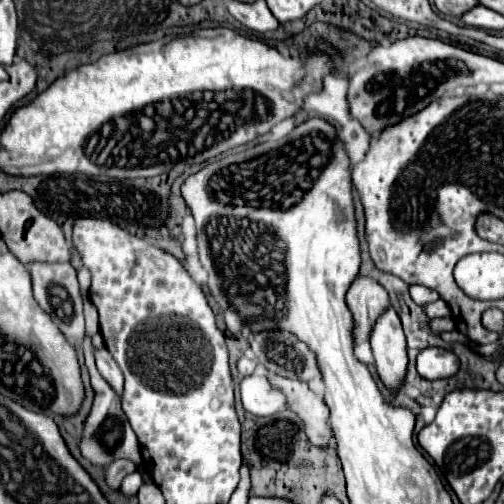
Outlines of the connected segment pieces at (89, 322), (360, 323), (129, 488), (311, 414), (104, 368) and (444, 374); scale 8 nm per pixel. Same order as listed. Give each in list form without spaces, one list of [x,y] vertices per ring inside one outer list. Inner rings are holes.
[[[89,296],[83,301],[83,313],[85,318],[86,336],[92,337],[99,332],[99,316],[97,309]]]
[[[357,276],[346,294],[347,306],[353,310],[355,318],[355,344],[363,342],[373,326],[373,320],[389,306],[387,290],[383,290],[381,302],[381,284],[369,276]]]
[[[135,470],[135,472],[131,472],[131,476],[125,476],[123,478],[123,484],[121,484],[119,490],[123,492],[123,496],[131,498],[131,496],[137,494],[137,490],[139,490],[141,484],[143,484],[143,476],[141,476],[139,470]]]
[[[267,372],[267,378],[271,380],[273,388],[283,392],[287,408],[301,418],[311,444],[327,448],[331,442],[331,432],[329,432],[329,422],[327,422],[329,410],[323,398],[315,396],[315,392],[309,390],[309,386],[299,380],[283,378],[273,372]]]
[[[105,348],[103,350],[95,350],[95,362],[97,362],[99,374],[117,392],[117,396],[121,396],[123,394],[123,374],[121,374],[117,362],[113,360],[113,356]]]
[[[423,348],[423,352],[417,356],[417,372],[425,380],[449,378],[457,372],[457,368],[457,356],[445,348]]]

